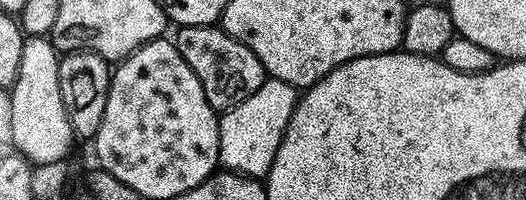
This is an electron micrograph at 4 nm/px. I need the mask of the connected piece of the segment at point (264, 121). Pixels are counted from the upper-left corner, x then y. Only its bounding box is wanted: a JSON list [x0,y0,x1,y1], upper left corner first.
[219,78,297,177]

